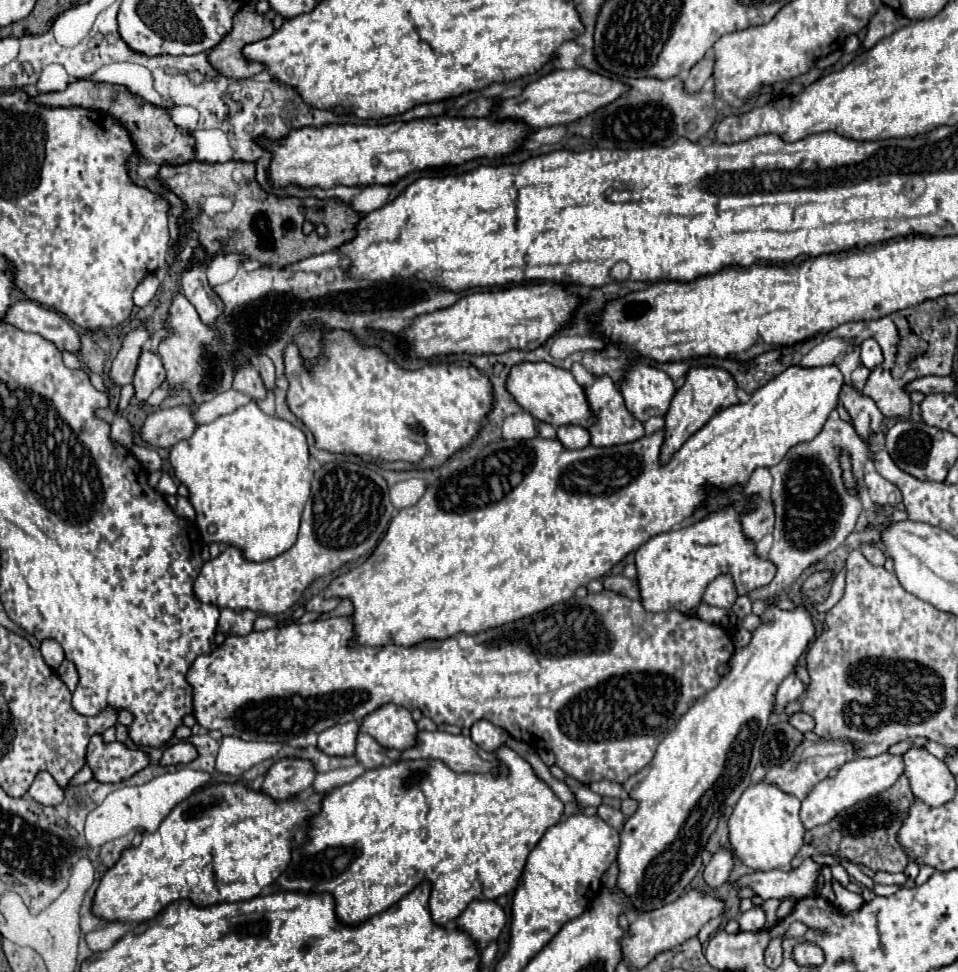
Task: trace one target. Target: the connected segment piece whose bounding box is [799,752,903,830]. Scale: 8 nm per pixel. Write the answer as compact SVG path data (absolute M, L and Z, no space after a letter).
M881 754L875 758L855 758L847 764L843 764L837 770L837 776L833 778L825 778L819 784L813 786L813 790L801 800L801 822L807 830L819 826L819 824L827 824L833 820L833 816L837 816L839 812L851 808L853 804L867 800L879 792L883 792L885 788L889 788L899 776L903 774L901 768L901 756L891 756L891 754Z

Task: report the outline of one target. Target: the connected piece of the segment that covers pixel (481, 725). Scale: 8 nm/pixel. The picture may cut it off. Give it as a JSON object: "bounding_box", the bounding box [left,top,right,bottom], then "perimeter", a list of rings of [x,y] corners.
{"bounding_box":[471,720,509,752],"perimeter":[[[479,720],[471,726],[471,740],[479,748],[485,748],[487,752],[495,752],[497,748],[501,748],[507,738],[509,738],[509,734],[505,730],[493,726],[487,720]]]}

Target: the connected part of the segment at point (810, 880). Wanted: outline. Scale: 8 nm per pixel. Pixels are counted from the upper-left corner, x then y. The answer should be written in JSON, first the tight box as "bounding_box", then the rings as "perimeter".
{"bounding_box":[737,858,821,900],"perimeter":[[[805,858],[803,864],[795,870],[753,872],[753,874],[741,876],[737,884],[741,888],[751,888],[763,900],[787,898],[787,896],[795,896],[797,900],[801,900],[805,896],[815,894],[815,878],[819,872],[821,872],[821,866],[815,864],[811,858]]]}

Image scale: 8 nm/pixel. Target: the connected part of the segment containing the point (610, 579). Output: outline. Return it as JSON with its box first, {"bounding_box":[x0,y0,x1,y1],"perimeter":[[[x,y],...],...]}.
{"bounding_box":[603,574,639,600],"perimeter":[[[619,574],[619,576],[607,576],[607,578],[603,580],[603,586],[605,586],[605,590],[613,590],[613,592],[617,592],[617,594],[621,594],[621,596],[639,600],[639,590],[637,590],[635,580],[625,578],[623,574]]]}

